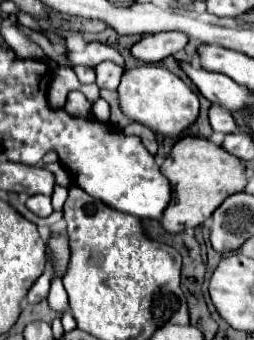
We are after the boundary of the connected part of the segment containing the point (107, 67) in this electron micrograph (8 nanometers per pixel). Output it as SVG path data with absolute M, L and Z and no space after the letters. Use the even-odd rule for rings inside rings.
M103 61L99 65L95 65L95 73L97 73L97 85L101 89L117 89L121 75L123 75L123 67L119 67L113 61Z

